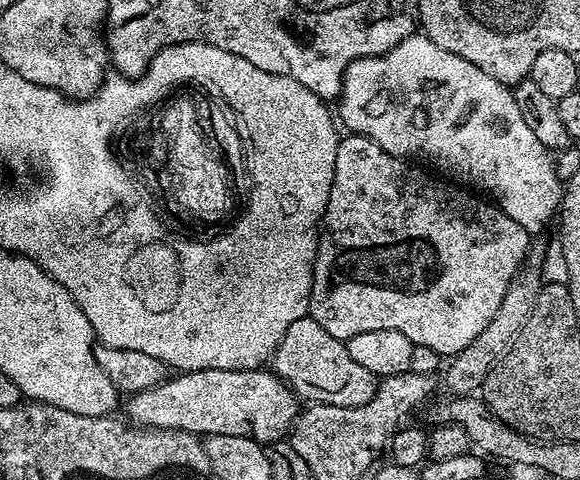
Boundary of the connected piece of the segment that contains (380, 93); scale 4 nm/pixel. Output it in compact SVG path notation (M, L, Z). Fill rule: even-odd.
M421 33L408 36L383 55L351 59L336 106L337 118L347 132L368 137L376 141L380 149L407 161L418 161L421 155L434 159L437 170L447 171L442 173L453 180L460 181L466 175L467 188L485 193L504 214L524 228L535 229L553 215L555 218L559 210L564 183L554 172L551 152L536 141L523 121L513 92L500 85L496 77L488 77L484 69L476 69L476 65L464 61L464 57L440 49L440 45Z

